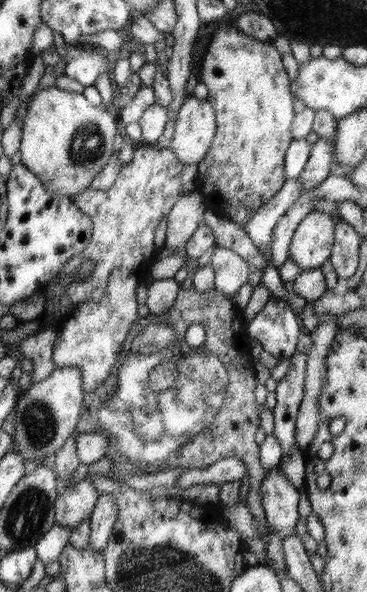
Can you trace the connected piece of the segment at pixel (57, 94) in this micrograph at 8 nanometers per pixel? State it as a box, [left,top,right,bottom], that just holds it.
[21,84,116,199]

